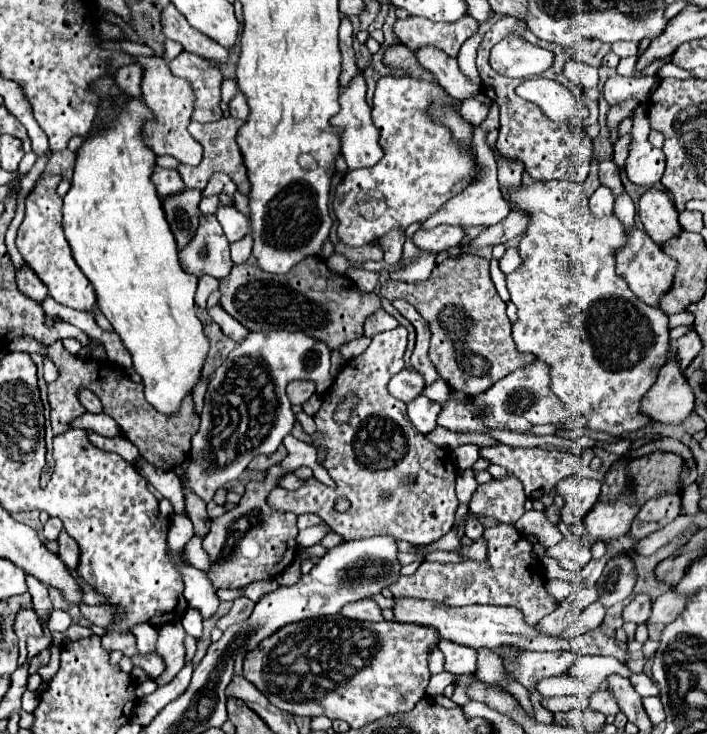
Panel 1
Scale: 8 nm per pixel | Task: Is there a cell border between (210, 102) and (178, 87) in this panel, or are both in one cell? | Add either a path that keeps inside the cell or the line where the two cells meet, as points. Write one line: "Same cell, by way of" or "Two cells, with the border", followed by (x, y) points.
Two cells, with the border (169, 62), (168, 66), (170, 67), (170, 70), (174, 73), (174, 76), (185, 78), (191, 84), (192, 91), (195, 96), (191, 121)

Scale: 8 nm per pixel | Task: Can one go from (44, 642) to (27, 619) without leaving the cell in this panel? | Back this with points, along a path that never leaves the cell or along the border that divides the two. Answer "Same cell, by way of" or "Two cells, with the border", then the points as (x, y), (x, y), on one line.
Two cells, with the border (29, 657), (27, 649), (27, 639), (29, 639), (29, 637), (41, 638), (45, 633)

